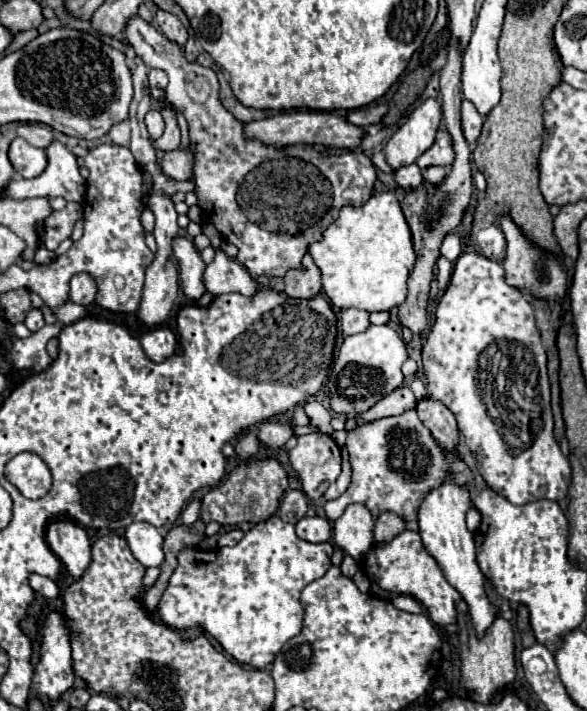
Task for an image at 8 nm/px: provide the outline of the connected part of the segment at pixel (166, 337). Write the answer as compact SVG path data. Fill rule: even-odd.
M152 328L140 338L140 344L150 360L164 362L166 358L170 358L174 354L178 342L170 328Z

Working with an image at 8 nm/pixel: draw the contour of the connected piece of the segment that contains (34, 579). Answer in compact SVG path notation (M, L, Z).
M30 574L28 582L30 582L30 586L32 586L36 592L40 592L40 594L46 596L46 598L56 598L56 596L58 596L58 586L56 586L56 582L50 580L50 578L46 578L46 576Z

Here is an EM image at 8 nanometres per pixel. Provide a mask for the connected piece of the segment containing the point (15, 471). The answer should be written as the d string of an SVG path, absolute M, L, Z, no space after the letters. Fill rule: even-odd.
M22 452L12 458L5 467L5 476L22 496L36 500L48 494L52 486L52 474L44 460L32 452Z

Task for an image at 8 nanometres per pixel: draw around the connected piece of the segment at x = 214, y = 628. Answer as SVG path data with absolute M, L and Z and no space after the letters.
M270 516L264 524L256 524L236 546L224 546L213 551L182 548L178 554L178 566L170 576L168 588L158 602L160 620L172 630L200 628L214 636L220 646L236 658L240 664L252 664L252 668L264 668L274 662L280 648L302 630L304 608L300 604L300 592L316 578L324 576L332 566L334 552L330 542L313 544L297 537L295 526L278 516Z

